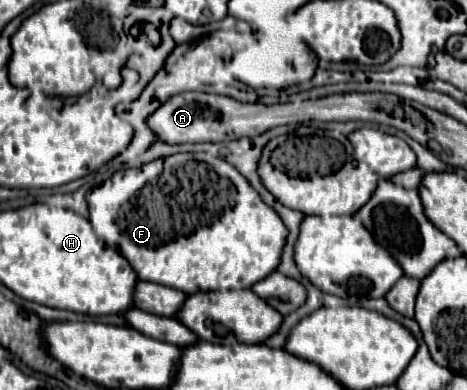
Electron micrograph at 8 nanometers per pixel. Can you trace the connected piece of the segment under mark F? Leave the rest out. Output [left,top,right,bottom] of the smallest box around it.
[89,153,287,295]

